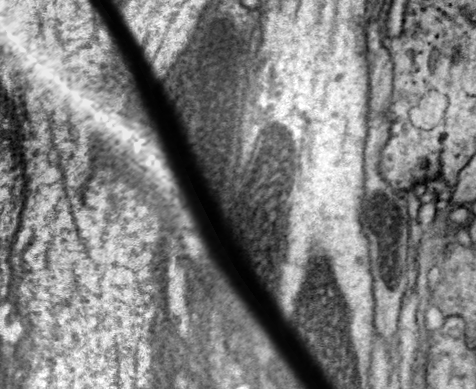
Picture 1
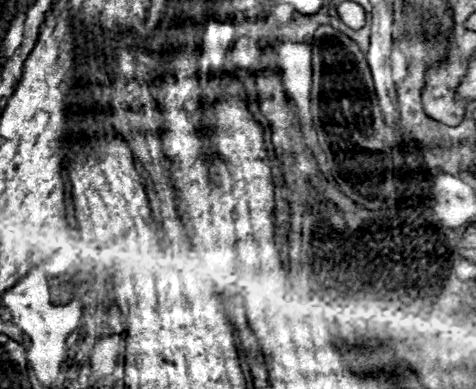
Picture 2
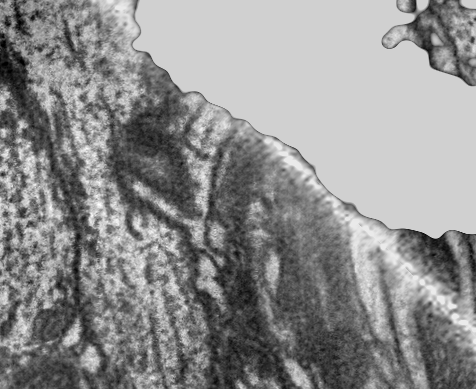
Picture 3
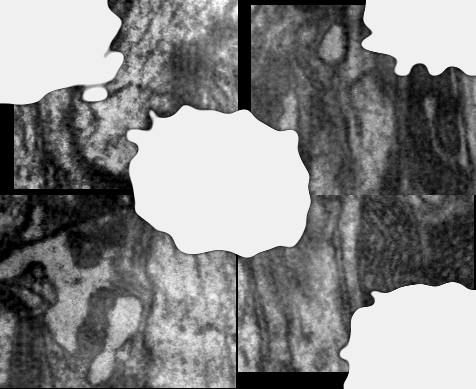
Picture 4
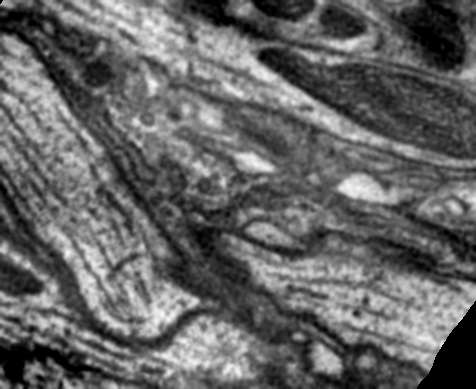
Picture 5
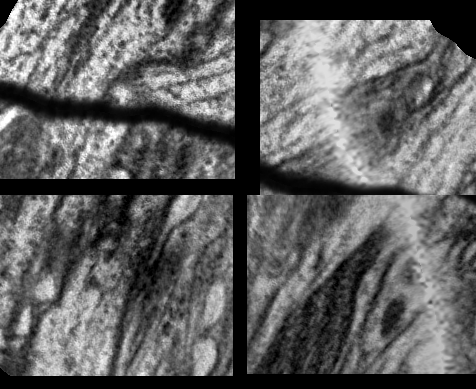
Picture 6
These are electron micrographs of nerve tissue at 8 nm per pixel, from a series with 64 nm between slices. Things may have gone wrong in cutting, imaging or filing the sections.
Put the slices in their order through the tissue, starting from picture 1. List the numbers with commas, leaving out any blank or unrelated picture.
1, 3, 6, 5, 4, 2

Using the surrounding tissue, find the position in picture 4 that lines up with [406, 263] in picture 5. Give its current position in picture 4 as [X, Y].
[247, 337]

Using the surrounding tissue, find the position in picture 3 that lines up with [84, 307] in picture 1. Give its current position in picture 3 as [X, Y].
[145, 332]

